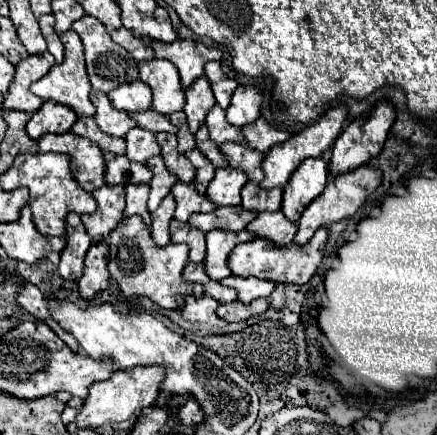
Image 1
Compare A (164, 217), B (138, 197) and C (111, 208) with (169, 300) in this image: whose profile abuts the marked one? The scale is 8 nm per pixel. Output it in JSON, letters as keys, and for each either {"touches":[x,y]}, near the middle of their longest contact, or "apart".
{"A":{"touches":[154,241]},"B":{"touches":[139,217]},"C":{"touches":[114,228]}}

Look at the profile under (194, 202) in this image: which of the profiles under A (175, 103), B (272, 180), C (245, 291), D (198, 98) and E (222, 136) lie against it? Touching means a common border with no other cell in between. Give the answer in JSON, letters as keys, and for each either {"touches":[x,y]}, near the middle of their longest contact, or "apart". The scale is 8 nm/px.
{"A":"apart","B":"apart","C":"apart","D":"apart","E":"apart"}

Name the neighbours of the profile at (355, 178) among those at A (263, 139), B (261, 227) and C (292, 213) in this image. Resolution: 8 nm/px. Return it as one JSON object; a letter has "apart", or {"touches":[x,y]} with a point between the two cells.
{"A":"apart","B":{"touches":[296,232]},"C":{"touches":[314,199]}}

